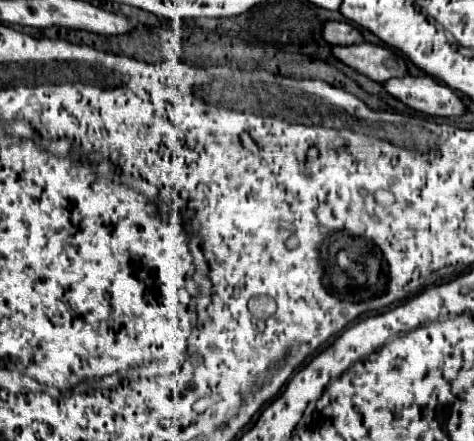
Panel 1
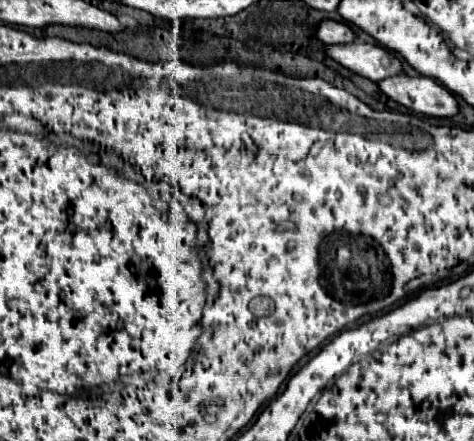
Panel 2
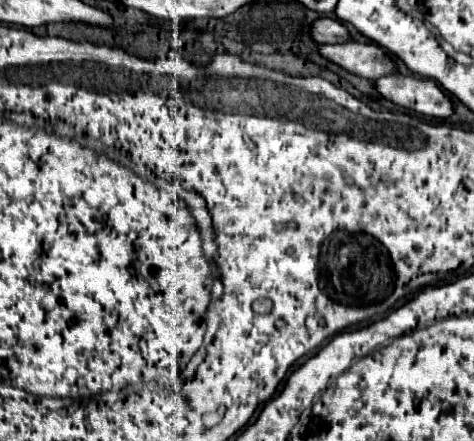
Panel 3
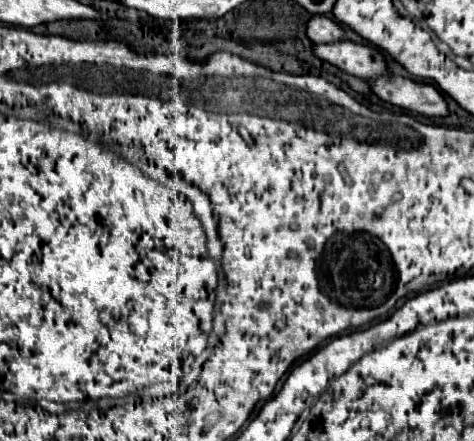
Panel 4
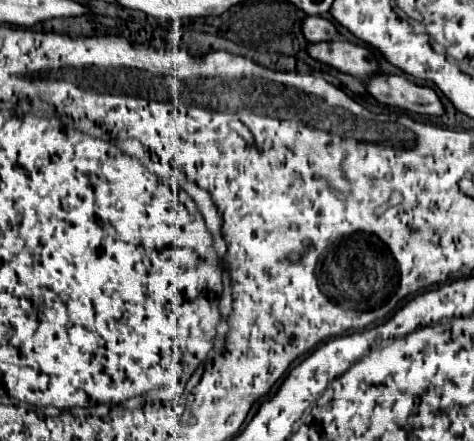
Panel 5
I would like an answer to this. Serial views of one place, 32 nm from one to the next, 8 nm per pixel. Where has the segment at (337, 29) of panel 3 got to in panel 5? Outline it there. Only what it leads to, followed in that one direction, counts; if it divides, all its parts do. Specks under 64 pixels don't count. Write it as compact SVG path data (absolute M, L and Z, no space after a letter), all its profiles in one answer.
M306 16L302 20L302 34L308 42L324 42L338 36L336 28L322 16Z

